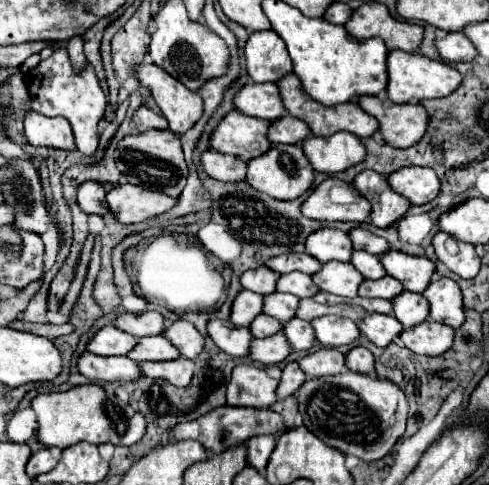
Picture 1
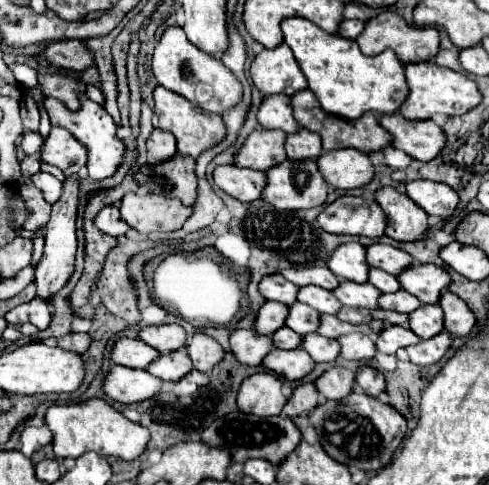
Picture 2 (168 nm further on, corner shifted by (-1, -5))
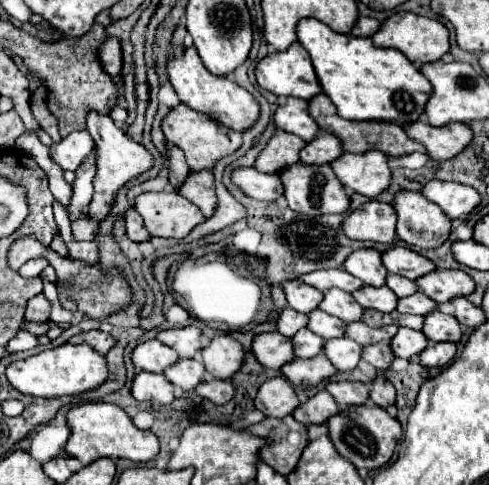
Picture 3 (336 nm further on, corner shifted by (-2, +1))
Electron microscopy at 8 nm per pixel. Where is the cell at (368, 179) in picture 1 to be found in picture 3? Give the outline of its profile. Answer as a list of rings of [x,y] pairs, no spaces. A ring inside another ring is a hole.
[[[398,191],[392,203],[398,225],[396,235],[414,249],[436,249],[450,235],[450,219],[416,191]]]

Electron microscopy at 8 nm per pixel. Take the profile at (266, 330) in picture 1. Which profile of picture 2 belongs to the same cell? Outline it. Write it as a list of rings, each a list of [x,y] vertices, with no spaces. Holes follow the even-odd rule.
[[[281,327],[277,333],[273,333],[273,343],[275,343],[275,347],[277,349],[285,349],[285,351],[289,351],[289,349],[297,349],[297,347],[301,347],[301,335],[297,335],[293,329],[289,329],[289,327]]]

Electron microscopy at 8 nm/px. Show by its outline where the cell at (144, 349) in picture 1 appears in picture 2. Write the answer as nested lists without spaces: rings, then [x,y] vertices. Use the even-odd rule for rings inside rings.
[[[173,351],[167,355],[161,355],[155,363],[149,365],[149,373],[159,377],[161,381],[177,381],[183,379],[183,375],[187,375],[193,369],[191,359],[187,355],[187,351]]]

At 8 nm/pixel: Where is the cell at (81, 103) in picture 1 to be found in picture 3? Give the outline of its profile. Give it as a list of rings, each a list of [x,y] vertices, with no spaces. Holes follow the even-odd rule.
[[[90,111],[86,115],[86,131],[90,131],[90,135],[96,143],[96,159],[98,159],[96,177],[94,177],[94,197],[90,203],[90,217],[100,221],[108,213],[116,191],[126,181],[130,181],[132,177],[136,177],[152,167],[152,155],[140,143],[128,139],[128,135],[120,127],[116,127],[116,123],[110,117],[106,117],[98,111]]]

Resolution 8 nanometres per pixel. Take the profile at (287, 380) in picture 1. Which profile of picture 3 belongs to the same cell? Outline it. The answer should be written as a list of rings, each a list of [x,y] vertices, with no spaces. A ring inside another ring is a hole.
[[[320,391],[314,397],[310,397],[306,403],[298,405],[292,415],[302,425],[310,425],[310,423],[324,423],[334,413],[340,413],[334,397],[328,391]]]

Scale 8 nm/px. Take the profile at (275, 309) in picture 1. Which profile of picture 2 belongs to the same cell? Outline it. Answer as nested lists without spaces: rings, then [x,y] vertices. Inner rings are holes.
[[[295,303],[289,307],[289,317],[287,317],[287,327],[293,329],[299,335],[309,335],[309,333],[317,333],[321,319],[319,313],[313,311],[313,307],[303,305],[303,303]]]

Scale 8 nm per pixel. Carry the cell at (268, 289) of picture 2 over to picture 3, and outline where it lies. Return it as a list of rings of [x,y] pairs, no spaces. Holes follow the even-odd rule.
[[[288,279],[282,283],[286,301],[292,309],[300,313],[310,313],[310,309],[318,307],[318,301],[322,301],[322,291],[298,281],[298,279]]]

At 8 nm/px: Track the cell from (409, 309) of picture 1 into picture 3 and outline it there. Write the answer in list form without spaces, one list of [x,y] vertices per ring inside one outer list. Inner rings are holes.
[[[434,309],[432,313],[428,313],[424,317],[422,333],[434,343],[438,343],[438,341],[454,341],[456,343],[462,337],[462,329],[460,329],[458,321],[454,321],[452,315],[442,313],[440,309]]]

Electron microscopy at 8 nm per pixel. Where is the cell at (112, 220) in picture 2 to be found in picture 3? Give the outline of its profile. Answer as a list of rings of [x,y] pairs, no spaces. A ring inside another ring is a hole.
[[[132,207],[126,209],[126,213],[124,213],[124,223],[126,223],[126,235],[128,235],[132,241],[146,241],[146,239],[150,239],[150,233],[144,229],[142,219],[138,217],[138,213],[136,213]]]

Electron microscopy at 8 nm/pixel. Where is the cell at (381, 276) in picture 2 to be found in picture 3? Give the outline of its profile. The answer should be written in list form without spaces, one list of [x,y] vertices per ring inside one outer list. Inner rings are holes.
[[[388,275],[386,277],[386,285],[398,295],[398,297],[406,297],[410,293],[414,293],[418,287],[414,281],[406,279],[406,277],[398,277],[398,275]]]

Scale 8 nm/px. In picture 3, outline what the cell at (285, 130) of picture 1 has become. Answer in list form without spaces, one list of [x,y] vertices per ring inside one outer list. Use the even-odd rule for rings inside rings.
[[[320,131],[312,141],[308,141],[302,151],[300,151],[300,161],[306,165],[324,165],[334,161],[334,157],[340,157],[342,145],[340,141],[330,135]]]

